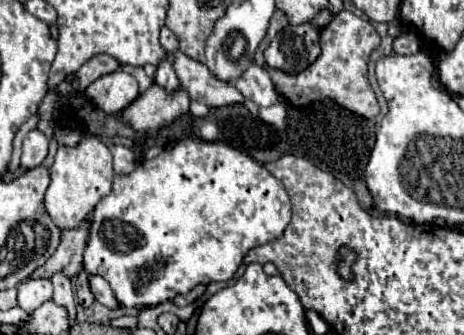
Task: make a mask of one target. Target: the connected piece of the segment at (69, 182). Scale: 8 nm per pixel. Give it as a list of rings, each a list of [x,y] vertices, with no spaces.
[[[87,134],[77,146],[59,146],[51,166],[51,184],[45,192],[45,210],[59,230],[79,228],[91,218],[93,208],[111,192],[113,186],[113,156],[109,148],[93,134]]]

